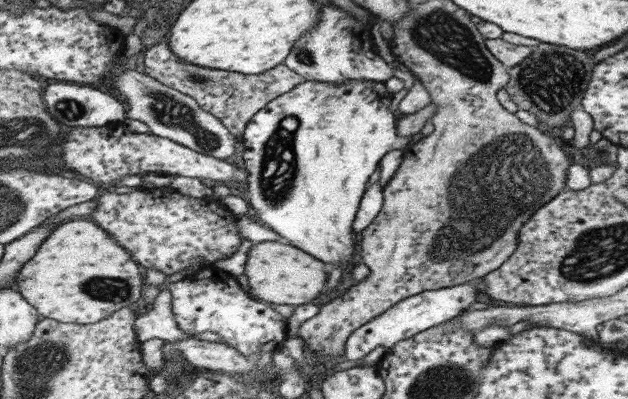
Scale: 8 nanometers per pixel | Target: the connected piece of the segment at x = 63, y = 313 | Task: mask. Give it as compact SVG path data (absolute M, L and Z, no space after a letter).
M89 217L74 218L62 222L60 228L46 240L36 258L24 266L18 280L18 290L24 290L24 298L40 310L44 318L58 322L92 325L111 317L117 310L138 302L143 297L144 268L135 260L104 227L97 225Z

